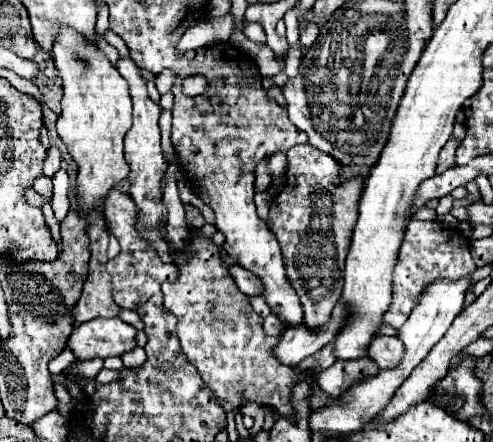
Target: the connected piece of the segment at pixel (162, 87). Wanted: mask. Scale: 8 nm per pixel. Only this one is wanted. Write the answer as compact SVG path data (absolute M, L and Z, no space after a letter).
M162 71L156 79L154 79L154 85L156 85L156 89L158 89L158 93L160 95L164 95L164 93L168 93L170 89L172 89L172 83L174 83L174 73L172 71Z

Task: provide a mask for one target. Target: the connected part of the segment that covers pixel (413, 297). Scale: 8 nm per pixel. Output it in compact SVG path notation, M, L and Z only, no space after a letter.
M412 219L408 223L398 263L394 267L392 281L392 303L384 315L384 323L392 327L402 327L406 323L410 311L418 303L418 295L422 295L426 283L434 279L462 279L462 275L470 275L476 271L474 259L470 255L470 245L464 239L464 247L460 243L460 235L454 229L442 227L438 221L418 221Z

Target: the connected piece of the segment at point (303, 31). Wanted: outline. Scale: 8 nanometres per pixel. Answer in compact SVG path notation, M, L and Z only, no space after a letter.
M303 18L303 20L301 20L299 30L300 43L306 48L312 46L320 33L319 26L316 25L314 22L307 20L306 18Z

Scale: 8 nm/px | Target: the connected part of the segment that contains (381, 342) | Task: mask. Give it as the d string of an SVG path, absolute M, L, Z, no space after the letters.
M374 337L370 343L368 357L376 361L380 369L390 369L398 359L402 359L402 341L398 337Z

